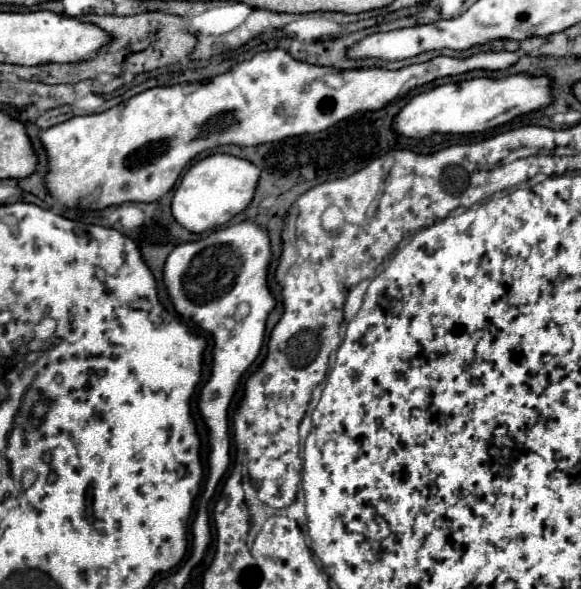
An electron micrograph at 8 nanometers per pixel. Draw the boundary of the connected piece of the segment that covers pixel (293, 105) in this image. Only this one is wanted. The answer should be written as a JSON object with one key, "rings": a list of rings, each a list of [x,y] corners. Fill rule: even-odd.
{"rings":[[[285,49],[261,51],[255,57],[233,65],[229,71],[201,83],[179,83],[171,87],[153,87],[147,89],[129,101],[115,105],[103,113],[73,117],[65,123],[53,125],[41,133],[41,143],[49,157],[47,187],[51,195],[63,201],[67,207],[83,209],[105,209],[109,205],[119,205],[125,201],[133,203],[151,203],[169,193],[181,171],[189,161],[213,147],[219,145],[259,145],[281,141],[285,137],[319,133],[335,125],[341,119],[347,119],[359,111],[377,111],[387,107],[397,97],[403,97],[409,89],[431,83],[439,77],[459,75],[473,69],[499,71],[515,65],[519,61],[519,51],[481,51],[467,59],[455,57],[435,57],[427,63],[413,63],[403,69],[391,71],[383,67],[361,67],[339,71],[335,67],[309,65],[305,61],[293,59]],[[329,79],[341,79],[339,87],[329,85]]]}

